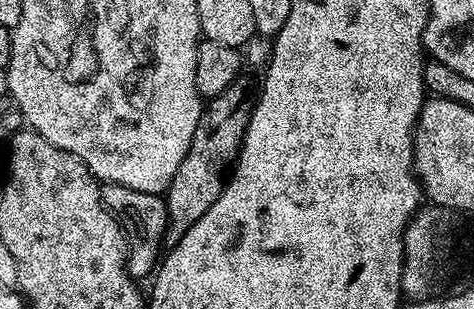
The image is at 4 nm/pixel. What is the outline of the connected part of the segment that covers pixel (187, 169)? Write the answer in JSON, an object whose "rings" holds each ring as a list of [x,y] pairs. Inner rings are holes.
{"rings":[[[239,78],[235,83],[227,88],[221,95],[212,97],[208,104],[202,109],[199,123],[195,126],[195,135],[191,140],[191,147],[187,150],[187,155],[179,164],[172,180],[168,184],[165,192],[165,214],[166,228],[163,242],[166,247],[173,247],[178,244],[180,238],[211,208],[212,203],[219,198],[222,186],[227,178],[229,169],[237,159],[238,150],[241,147],[243,134],[246,132],[249,121],[249,110],[251,107],[251,94],[247,92],[244,79]]]}

